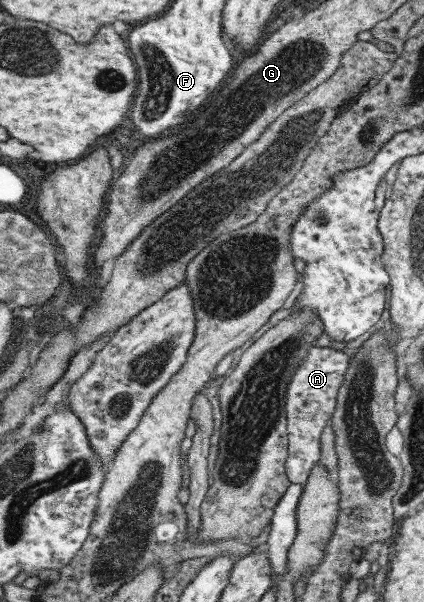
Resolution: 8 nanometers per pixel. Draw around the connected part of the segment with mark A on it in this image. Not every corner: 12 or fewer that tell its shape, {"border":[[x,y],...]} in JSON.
{"border":[[312,347],[288,381],[286,476],[320,461],[350,356]]}

